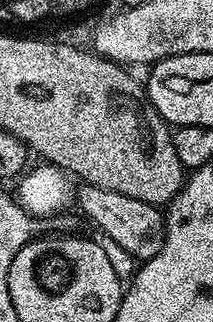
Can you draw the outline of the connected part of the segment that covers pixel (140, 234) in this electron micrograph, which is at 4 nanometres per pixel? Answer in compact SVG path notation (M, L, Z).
M86 185L78 188L77 207L78 203L80 209L99 226L104 240L112 239L125 254L132 255L138 261L157 257L165 237L165 215L160 208L145 201L137 201L137 197L125 197L125 193L113 193L110 189L97 189Z

